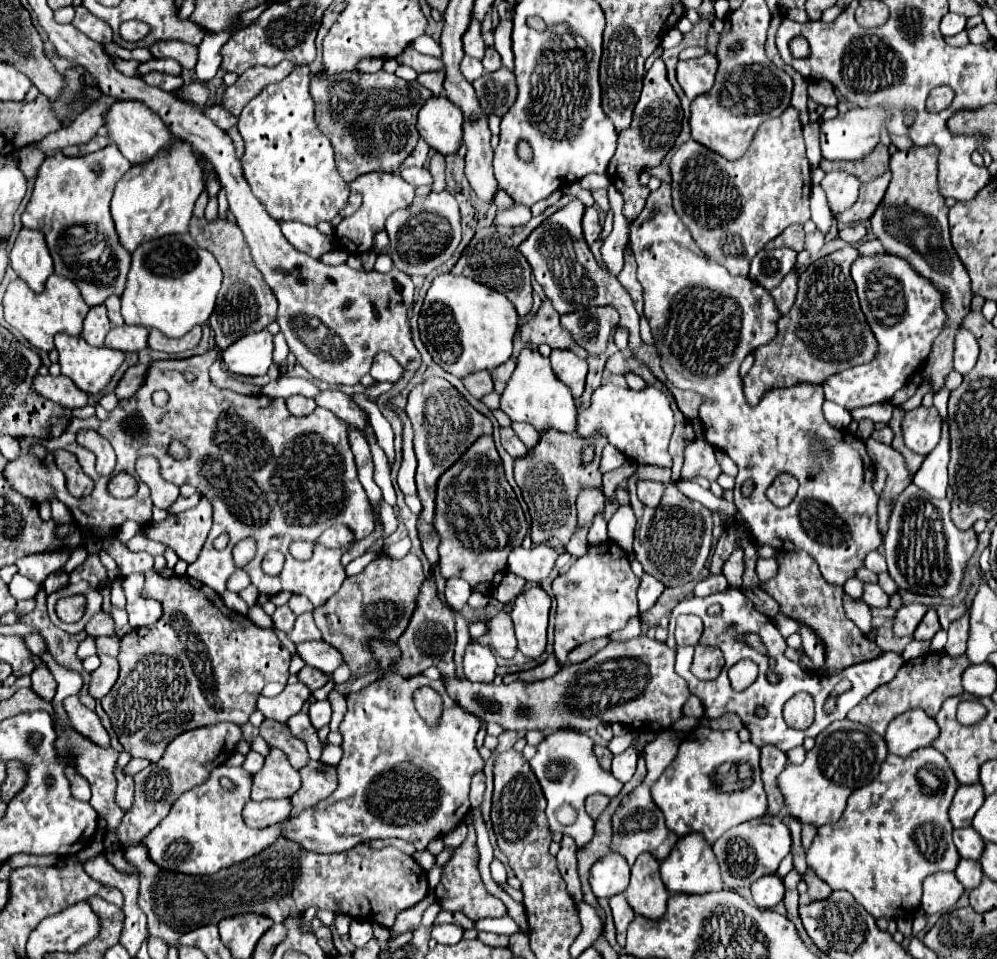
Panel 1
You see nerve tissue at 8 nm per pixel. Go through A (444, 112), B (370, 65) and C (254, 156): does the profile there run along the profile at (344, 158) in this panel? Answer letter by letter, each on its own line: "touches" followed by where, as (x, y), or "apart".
A: touches (417, 117)
B: touches (367, 72)
C: touches (324, 133)

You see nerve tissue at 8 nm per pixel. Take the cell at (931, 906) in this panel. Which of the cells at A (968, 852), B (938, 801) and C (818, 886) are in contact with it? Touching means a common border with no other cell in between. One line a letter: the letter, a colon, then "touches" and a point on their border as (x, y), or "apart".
A: apart
B: touches (925, 878)
C: apart

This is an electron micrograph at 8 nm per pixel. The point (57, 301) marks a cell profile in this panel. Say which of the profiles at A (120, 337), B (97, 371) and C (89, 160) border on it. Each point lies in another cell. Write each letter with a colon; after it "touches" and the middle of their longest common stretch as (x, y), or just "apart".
A: apart
B: touches (66, 334)
C: touches (76, 286)

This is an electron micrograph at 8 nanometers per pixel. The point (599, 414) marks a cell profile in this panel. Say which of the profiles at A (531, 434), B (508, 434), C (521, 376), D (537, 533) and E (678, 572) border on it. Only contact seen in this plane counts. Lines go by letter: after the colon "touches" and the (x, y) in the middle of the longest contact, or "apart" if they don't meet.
A: apart
B: apart
C: touches (577, 421)
D: touches (583, 435)
E: touches (654, 465)

